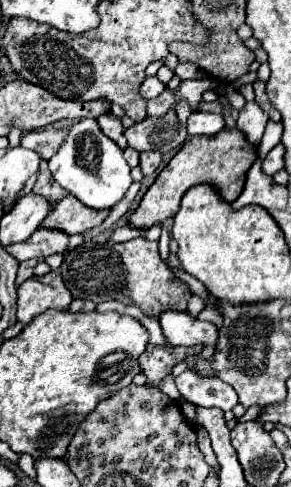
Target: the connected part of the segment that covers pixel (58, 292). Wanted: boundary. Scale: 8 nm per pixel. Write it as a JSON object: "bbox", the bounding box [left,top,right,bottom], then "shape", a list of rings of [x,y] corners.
{"bbox":[18,272,72,324],"shape":[[[50,272],[46,276],[32,276],[18,286],[18,320],[28,324],[34,316],[44,310],[66,310],[72,302],[60,272]]]}

